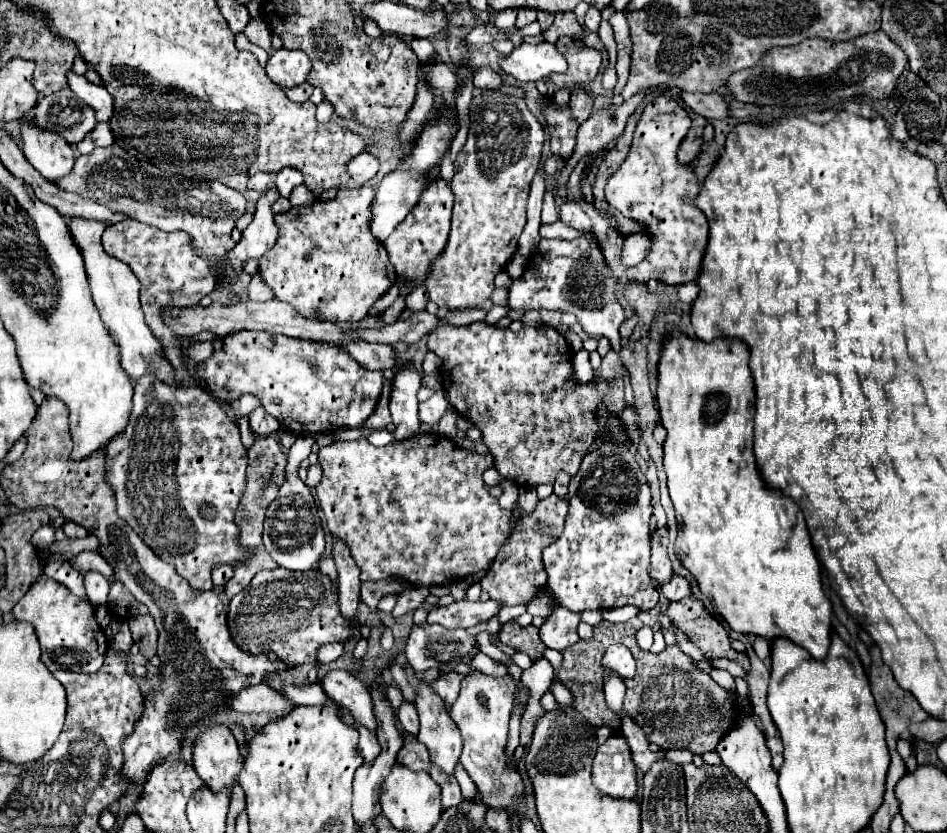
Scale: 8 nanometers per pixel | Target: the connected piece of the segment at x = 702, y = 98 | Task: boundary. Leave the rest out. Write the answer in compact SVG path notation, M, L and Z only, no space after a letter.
M681 90L681 100L695 114L709 118L727 118L727 104L721 94L701 94L701 92L685 92Z

